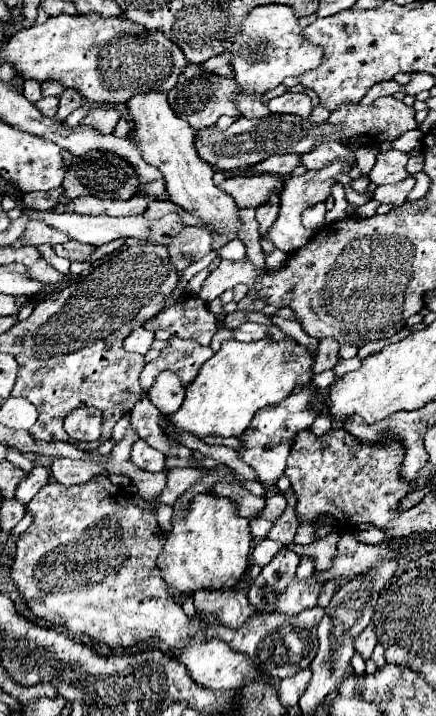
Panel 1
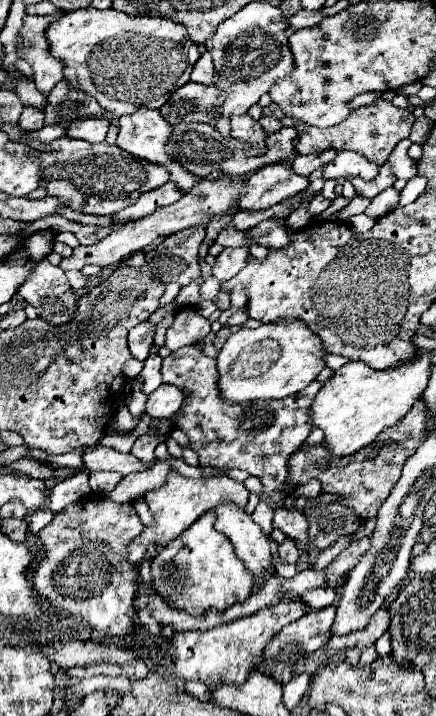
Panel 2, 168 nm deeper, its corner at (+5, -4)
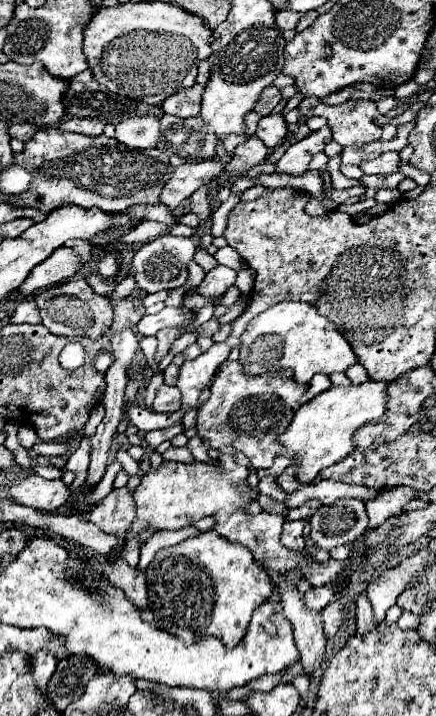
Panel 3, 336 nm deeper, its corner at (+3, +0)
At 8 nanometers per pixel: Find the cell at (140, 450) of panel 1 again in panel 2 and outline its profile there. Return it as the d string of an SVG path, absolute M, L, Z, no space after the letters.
M143 434L139 436L135 442L133 442L133 448L131 448L131 454L137 456L141 462L153 462L155 460L155 448L159 442L165 442L163 436L149 436L149 434Z

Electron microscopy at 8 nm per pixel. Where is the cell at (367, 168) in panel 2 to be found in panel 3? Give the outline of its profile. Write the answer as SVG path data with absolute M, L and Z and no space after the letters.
M385 152L375 160L363 160L361 170L365 174L393 174L393 172L397 172L399 160L401 158L397 152Z

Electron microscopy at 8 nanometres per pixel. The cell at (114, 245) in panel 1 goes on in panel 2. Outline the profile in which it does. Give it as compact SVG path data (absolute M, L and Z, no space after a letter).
M201 180L191 192L187 192L175 204L159 208L155 214L145 216L141 220L123 224L119 230L113 230L107 238L103 238L97 244L77 246L69 258L61 258L59 266L63 270L81 270L87 264L97 264L97 266L115 264L115 262L123 260L125 256L131 256L131 254L143 250L157 236L171 236L171 234L175 234L175 232L179 232L183 228L191 228L195 224L203 224L203 222L207 222L209 216L211 216L211 220L223 218L223 214L241 198L241 190L243 190L243 180L213 180L213 182L211 180Z

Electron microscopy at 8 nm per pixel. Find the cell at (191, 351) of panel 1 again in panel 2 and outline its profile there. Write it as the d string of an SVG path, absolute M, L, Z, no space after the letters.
M185 346L171 352L171 356L163 360L161 374L163 382L173 384L181 390L189 390L189 396L181 406L181 417L177 422L177 428L181 428L189 436L191 448L199 456L199 464L213 466L219 470L239 468L257 476L263 482L265 494L261 496L261 502L253 512L253 520L263 528L265 536L269 538L276 573L286 579L294 577L298 573L296 564L286 564L279 560L279 544L271 538L273 508L263 498L269 492L279 490L281 484L285 482L287 462L291 454L299 450L299 446L311 432L309 406L323 384L315 380L303 392L297 392L295 396L283 400L255 400L255 404L227 404L219 396L217 388L219 382L217 360L207 358L199 346Z

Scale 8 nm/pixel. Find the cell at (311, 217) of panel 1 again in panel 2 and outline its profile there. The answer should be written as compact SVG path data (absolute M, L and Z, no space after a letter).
M317 194L311 204L309 204L309 214L311 216L319 216L323 210L327 210L331 206L331 200L327 200L323 194Z

